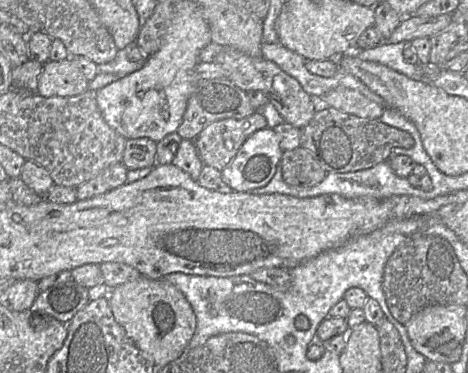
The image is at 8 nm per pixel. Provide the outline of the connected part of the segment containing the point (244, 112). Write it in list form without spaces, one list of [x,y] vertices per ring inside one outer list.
[[[228,78],[199,81],[196,91],[190,96],[182,122],[176,133],[182,139],[195,140],[209,124],[227,118],[242,119],[257,110],[251,105],[247,92],[236,86]]]

